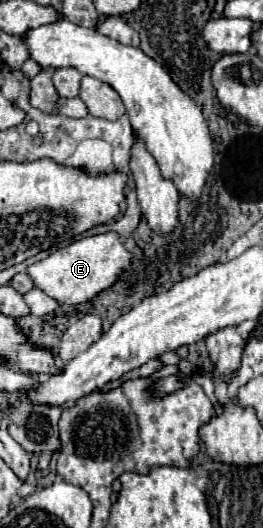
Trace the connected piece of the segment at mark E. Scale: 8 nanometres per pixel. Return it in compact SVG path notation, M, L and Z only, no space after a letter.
M104 232L98 236L88 236L82 240L76 240L56 252L52 252L48 258L34 262L28 266L28 276L32 278L34 286L44 290L50 298L54 298L60 304L82 304L108 286L112 286L118 276L130 266L132 254L122 246L116 232Z

